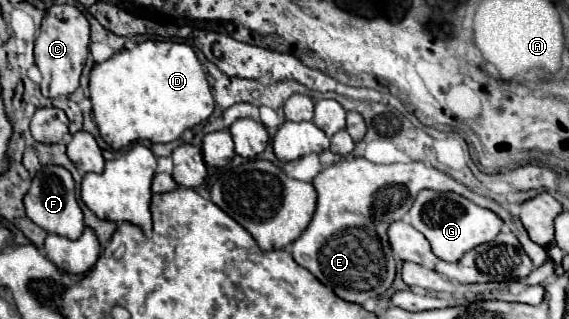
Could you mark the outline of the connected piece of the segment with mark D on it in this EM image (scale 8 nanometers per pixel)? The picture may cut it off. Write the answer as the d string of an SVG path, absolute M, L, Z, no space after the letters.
M144 41L94 65L90 101L100 135L112 149L122 149L140 139L170 143L186 129L206 121L214 111L212 91L194 49L172 41Z

